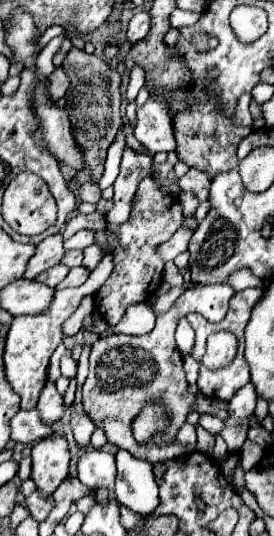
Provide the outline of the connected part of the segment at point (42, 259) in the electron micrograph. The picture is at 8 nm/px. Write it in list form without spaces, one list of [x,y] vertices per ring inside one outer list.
[[[55,233],[51,237],[47,237],[45,241],[41,241],[37,245],[37,253],[29,259],[23,277],[25,279],[33,279],[35,275],[43,273],[45,269],[55,267],[61,261],[63,253],[65,253],[65,249],[63,249],[63,237],[61,237],[61,233]]]

